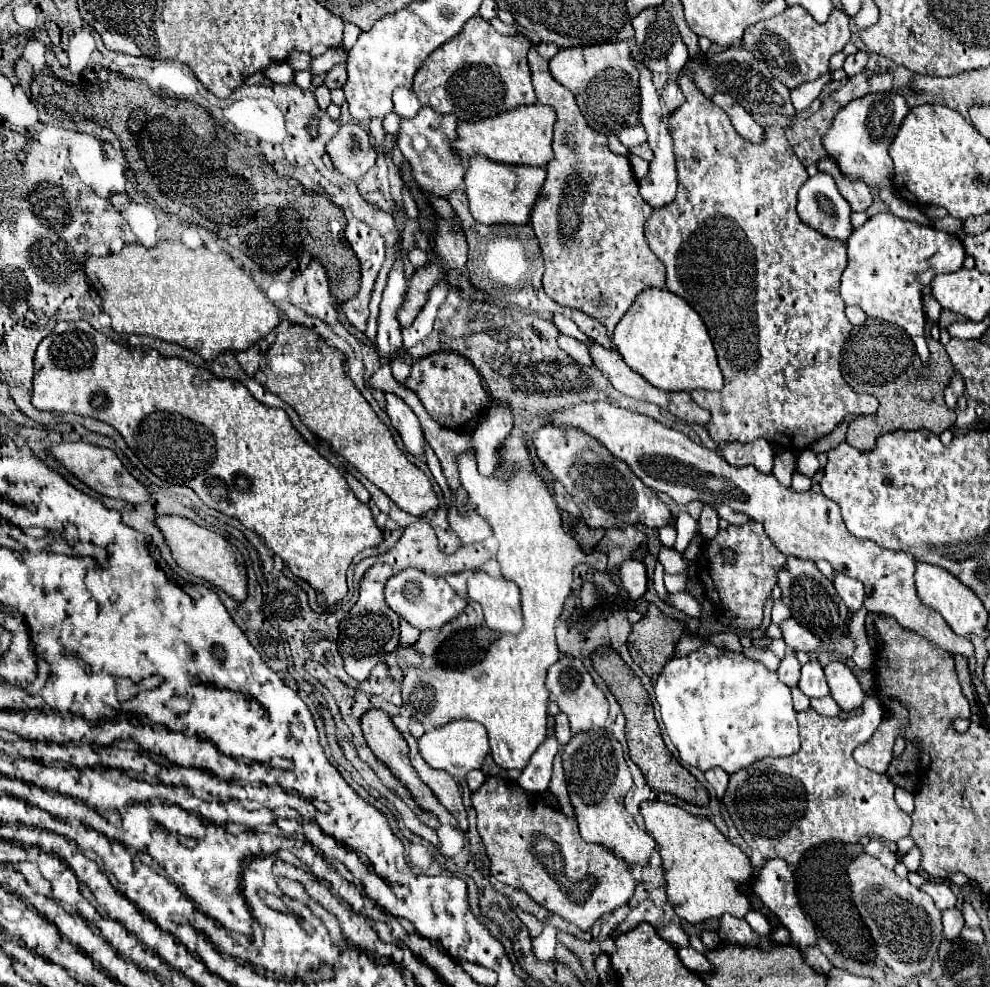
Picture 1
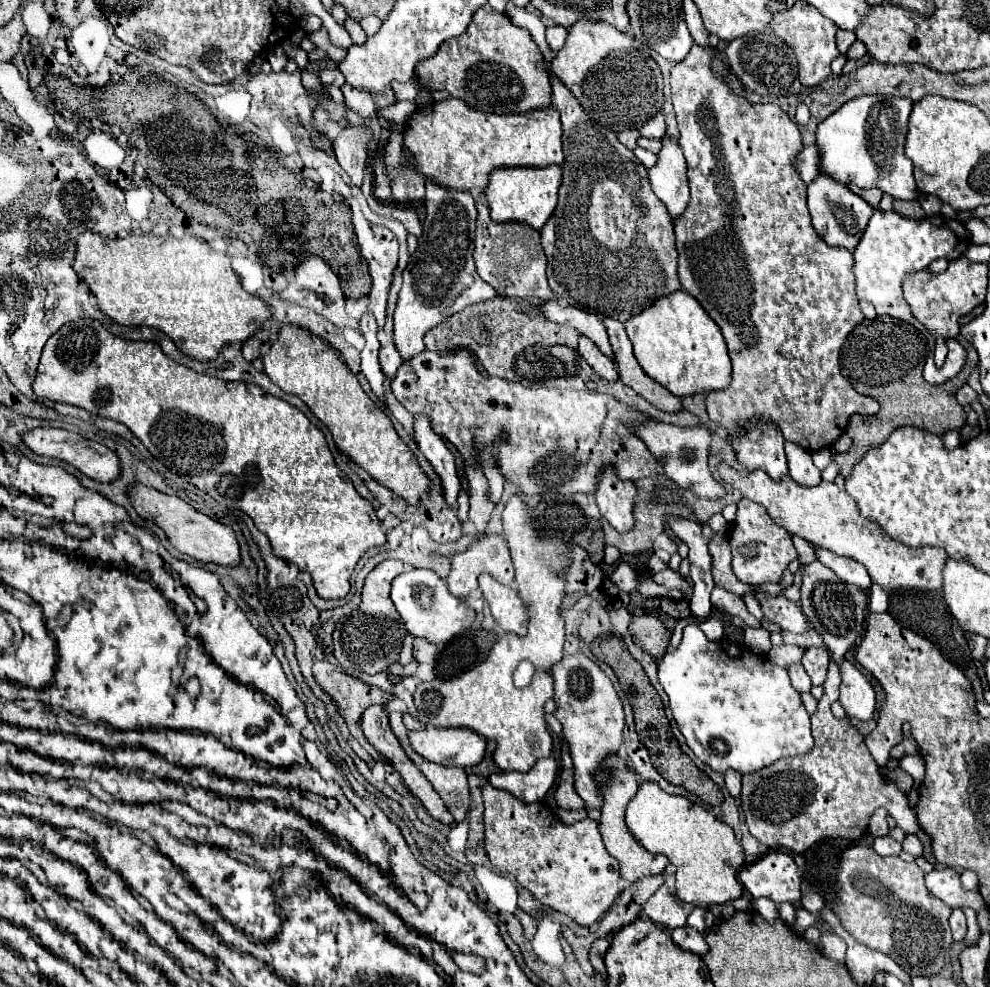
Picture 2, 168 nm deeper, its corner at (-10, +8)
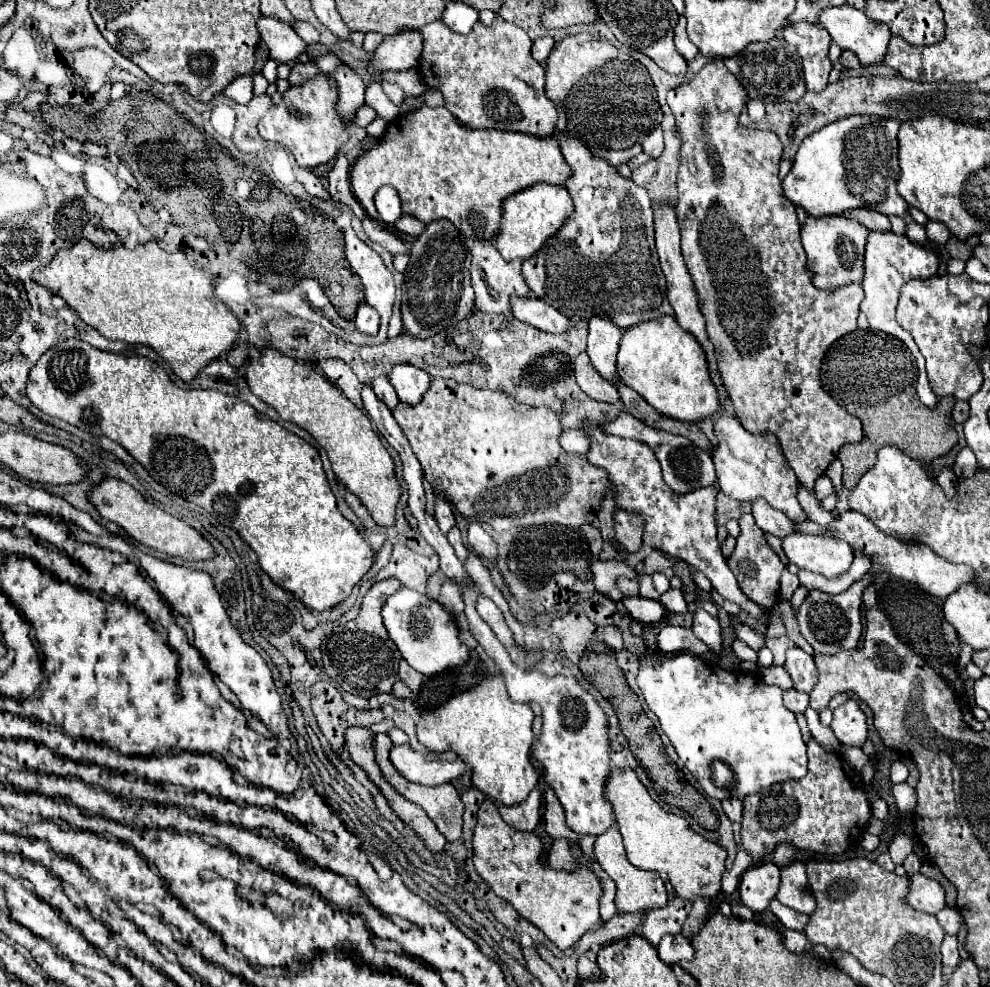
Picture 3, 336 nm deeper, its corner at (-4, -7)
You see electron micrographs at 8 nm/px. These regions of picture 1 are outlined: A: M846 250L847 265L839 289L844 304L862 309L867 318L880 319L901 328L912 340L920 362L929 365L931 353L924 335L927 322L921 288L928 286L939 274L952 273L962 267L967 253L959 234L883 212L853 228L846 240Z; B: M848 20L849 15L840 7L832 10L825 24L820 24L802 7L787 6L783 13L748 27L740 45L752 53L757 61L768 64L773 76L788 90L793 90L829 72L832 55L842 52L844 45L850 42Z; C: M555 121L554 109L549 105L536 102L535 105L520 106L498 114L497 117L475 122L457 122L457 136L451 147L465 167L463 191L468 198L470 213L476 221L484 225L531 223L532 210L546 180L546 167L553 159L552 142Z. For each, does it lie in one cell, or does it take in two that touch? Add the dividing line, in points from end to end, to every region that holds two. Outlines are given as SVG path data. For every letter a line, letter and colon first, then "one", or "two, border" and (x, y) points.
A: one
B: one
C: two, border (466, 168), (474, 154), (505, 164), (545, 168)

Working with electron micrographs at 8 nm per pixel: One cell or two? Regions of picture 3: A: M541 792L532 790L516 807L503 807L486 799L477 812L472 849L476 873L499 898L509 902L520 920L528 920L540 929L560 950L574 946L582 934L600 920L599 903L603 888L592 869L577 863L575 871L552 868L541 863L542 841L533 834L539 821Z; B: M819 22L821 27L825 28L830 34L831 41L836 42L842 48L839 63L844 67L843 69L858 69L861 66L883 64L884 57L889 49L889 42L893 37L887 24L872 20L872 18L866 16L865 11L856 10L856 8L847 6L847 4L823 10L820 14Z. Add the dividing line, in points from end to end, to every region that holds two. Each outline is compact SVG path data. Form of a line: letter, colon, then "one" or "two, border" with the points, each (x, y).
A: two, border (499, 805), (498, 811), (500, 816), (509, 825), (519, 831), (532, 832)
B: two, border (842, 50), (851, 51), (861, 65)

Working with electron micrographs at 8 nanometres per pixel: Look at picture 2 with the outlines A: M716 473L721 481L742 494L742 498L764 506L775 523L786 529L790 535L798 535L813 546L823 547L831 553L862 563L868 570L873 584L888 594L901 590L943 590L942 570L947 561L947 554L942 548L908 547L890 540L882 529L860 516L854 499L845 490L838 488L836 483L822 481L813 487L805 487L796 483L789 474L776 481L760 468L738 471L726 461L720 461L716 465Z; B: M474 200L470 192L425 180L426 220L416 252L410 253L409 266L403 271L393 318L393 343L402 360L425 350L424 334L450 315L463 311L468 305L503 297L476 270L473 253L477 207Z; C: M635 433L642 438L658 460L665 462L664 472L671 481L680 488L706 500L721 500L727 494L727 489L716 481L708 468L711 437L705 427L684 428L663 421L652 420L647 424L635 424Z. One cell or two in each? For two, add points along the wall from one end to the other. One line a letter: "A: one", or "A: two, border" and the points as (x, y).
A: one
B: one
C: one

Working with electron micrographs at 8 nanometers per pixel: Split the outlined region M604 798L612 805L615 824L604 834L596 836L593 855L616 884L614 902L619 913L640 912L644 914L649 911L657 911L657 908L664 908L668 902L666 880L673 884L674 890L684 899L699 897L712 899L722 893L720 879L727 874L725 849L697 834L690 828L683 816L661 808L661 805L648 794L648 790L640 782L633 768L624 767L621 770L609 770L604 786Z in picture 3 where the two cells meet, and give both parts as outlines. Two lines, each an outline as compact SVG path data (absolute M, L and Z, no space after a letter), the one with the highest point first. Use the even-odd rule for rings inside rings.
M633 768L609 770L604 798L612 805L626 856L633 866L661 875L673 884L674 890L684 899L712 899L722 893L720 879L727 874L725 849L697 834L683 816L661 808L648 794Z
M617 823L604 834L596 836L593 848L593 855L596 856L598 864L616 884L617 890L614 902L619 913L633 914L640 912L644 914L649 911L657 911L657 908L664 908L667 905L666 879L650 870L640 870L640 868L636 868L630 863L626 856L623 838Z

